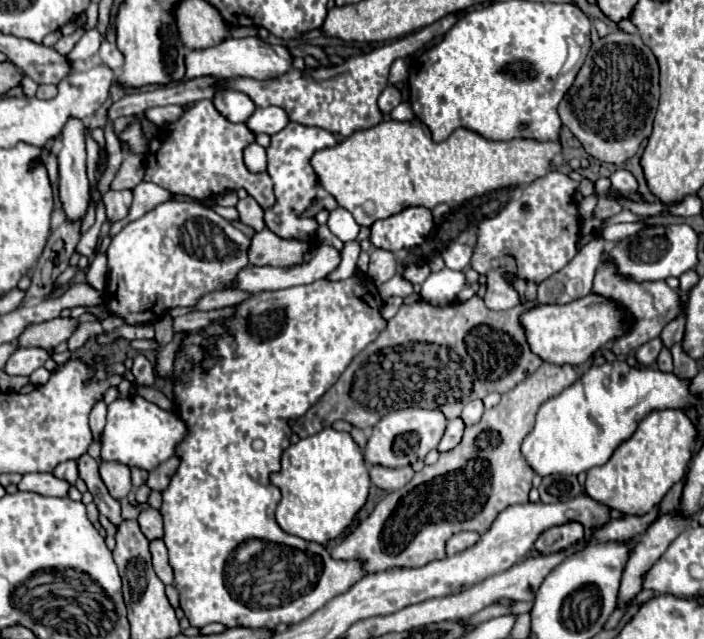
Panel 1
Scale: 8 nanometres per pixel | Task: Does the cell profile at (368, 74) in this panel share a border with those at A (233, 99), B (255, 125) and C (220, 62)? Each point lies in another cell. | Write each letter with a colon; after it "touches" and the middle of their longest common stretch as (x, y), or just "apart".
A: touches (242, 93)
B: touches (276, 106)
C: touches (255, 78)

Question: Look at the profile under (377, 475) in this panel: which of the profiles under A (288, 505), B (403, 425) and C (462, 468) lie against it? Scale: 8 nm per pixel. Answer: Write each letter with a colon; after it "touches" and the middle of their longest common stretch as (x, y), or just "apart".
A: touches (369, 476)
B: touches (389, 467)
C: touches (402, 486)

